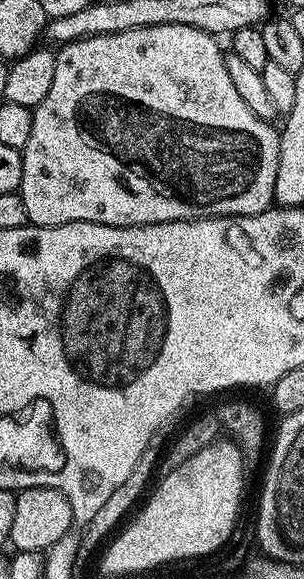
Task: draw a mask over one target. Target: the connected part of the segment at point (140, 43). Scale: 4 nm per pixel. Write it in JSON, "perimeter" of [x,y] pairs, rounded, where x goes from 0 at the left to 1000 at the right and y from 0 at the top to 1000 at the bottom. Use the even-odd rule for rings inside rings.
{"perimeter":[[[513,41],[500,48],[434,48],[421,55],[382,55],[342,62],[303,62],[266,66],[247,73],[214,74],[181,92],[184,126],[171,131],[171,154],[145,173],[132,173],[125,183],[109,185],[105,228],[92,233],[92,249],[66,263],[72,269],[72,318],[66,333],[79,354],[92,359],[92,380],[105,390],[194,390],[197,387],[250,387],[286,383],[289,387],[342,387],[345,390],[484,390],[487,387],[539,387],[543,383],[615,383],[635,377],[799,377],[819,370],[852,370],[891,361],[901,349],[901,320],[908,318],[908,297],[914,295],[914,242],[918,226],[891,212],[875,211],[816,180],[803,180],[796,168],[776,161],[776,150],[750,131],[743,116],[743,93],[717,81],[720,67],[701,59],[671,55],[658,48],[618,48],[605,41]]]}

